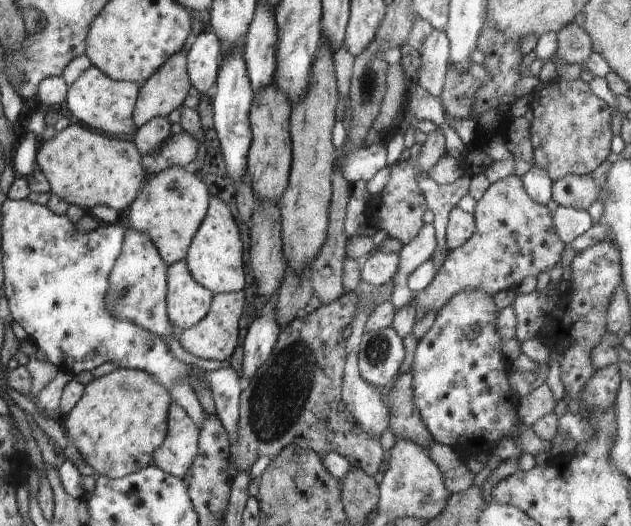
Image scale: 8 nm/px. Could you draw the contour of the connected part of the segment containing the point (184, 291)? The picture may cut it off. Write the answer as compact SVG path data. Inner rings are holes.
M184 259L167 266L166 301L172 325L184 331L196 326L208 313L212 293L196 283Z

